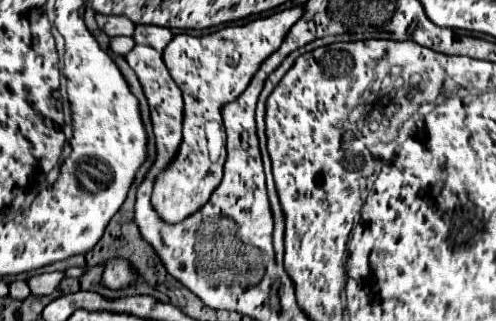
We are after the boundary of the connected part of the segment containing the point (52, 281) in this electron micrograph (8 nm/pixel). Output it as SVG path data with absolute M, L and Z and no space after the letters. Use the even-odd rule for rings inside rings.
M44 272L40 274L40 296L46 296L46 294L52 294L60 282L64 278L64 272Z

